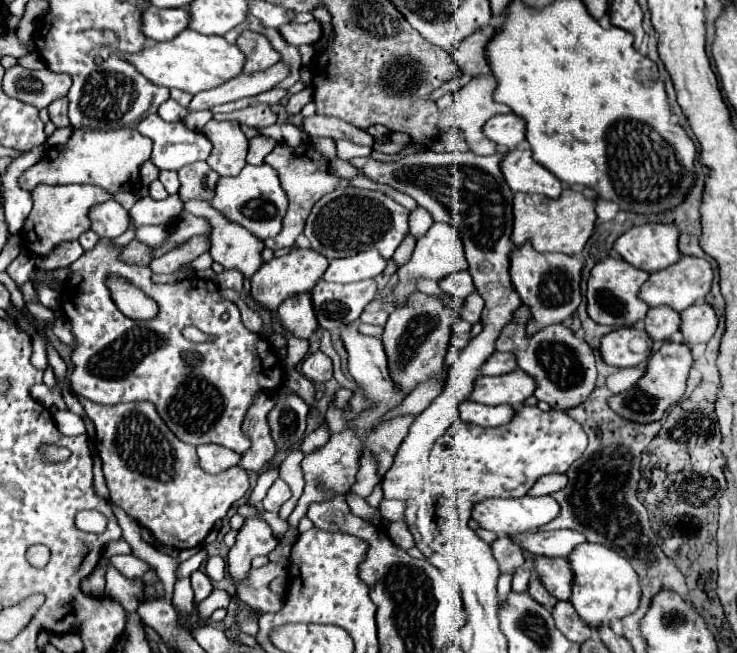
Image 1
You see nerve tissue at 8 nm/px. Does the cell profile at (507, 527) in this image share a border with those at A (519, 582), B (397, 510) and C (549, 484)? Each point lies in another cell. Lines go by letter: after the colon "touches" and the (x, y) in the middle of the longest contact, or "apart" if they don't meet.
A: apart
B: apart
C: touches (538, 495)

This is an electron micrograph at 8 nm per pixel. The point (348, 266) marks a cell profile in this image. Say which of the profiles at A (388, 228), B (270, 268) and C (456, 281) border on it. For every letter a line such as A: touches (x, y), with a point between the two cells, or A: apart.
A: touches (361, 252)
B: touches (325, 270)
C: apart

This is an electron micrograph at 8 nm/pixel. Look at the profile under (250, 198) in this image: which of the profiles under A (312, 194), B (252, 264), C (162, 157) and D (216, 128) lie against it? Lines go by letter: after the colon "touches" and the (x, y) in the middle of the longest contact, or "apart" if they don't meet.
A: touches (286, 196)
B: touches (234, 222)
C: apart
D: touches (234, 175)

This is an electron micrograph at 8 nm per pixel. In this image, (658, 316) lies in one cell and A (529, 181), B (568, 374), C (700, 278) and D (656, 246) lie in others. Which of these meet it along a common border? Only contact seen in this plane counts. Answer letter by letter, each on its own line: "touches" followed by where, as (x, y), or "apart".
A: apart
B: apart
C: touches (667, 305)
D: apart

